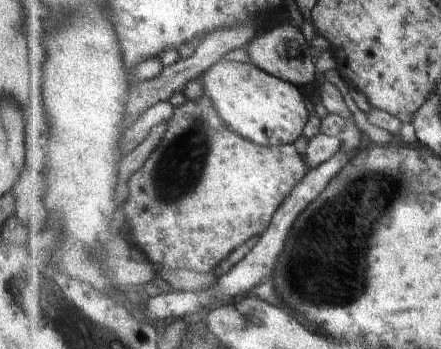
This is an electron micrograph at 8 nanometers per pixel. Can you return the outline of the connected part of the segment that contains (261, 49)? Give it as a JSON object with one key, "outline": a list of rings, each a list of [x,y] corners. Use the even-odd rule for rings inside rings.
{"outline":[[[280,25],[262,30],[260,35],[252,41],[252,45],[246,47],[252,63],[274,74],[276,77],[284,78],[286,81],[299,85],[310,85],[318,79],[317,59],[312,53],[312,42],[308,31],[302,31],[291,25]]]}

